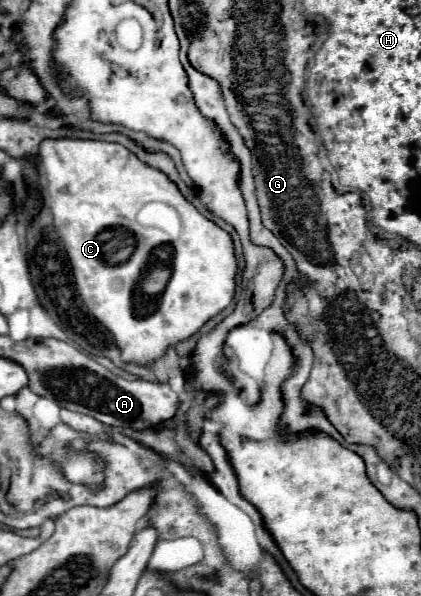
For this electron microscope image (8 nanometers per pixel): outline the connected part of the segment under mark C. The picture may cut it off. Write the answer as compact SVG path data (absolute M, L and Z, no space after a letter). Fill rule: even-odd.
M44 140L40 144L40 156L42 156L42 168L48 176L48 194L50 194L50 208L52 208L52 216L54 216L54 224L58 230L58 236L64 242L66 254L70 258L72 270L74 270L74 280L78 286L78 292L84 300L84 304L88 306L88 310L114 334L114 340L122 352L122 360L124 362L134 362L134 364L142 364L142 366L150 366L156 358L160 358L168 346L174 346L176 342L182 342L186 338L190 338L206 320L210 320L212 316L216 316L220 310L224 310L232 298L234 298L234 276L236 276L236 256L234 256L234 244L228 232L224 232L222 228L218 228L212 220L204 218L176 188L174 182L168 180L166 174L162 174L160 170L154 170L150 166L146 166L144 162L140 162L130 150L126 150L122 144L112 144L112 142L100 142L100 140ZM150 202L164 202L164 204L172 204L170 208L176 212L176 218L180 218L180 228L176 230L160 230L160 228L146 228L140 224L138 214L140 210L150 204ZM164 246L164 254L170 254L170 280L166 282L166 294L146 294L142 290L142 280L144 280L144 272L146 272L146 264L152 256L152 250Z

